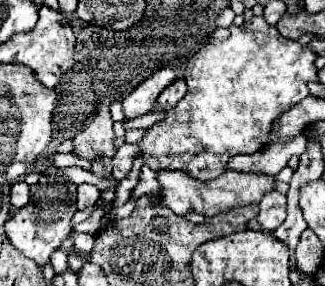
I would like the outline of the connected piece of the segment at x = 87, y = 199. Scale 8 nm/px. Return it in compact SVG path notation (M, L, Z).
M80 185L78 187L78 209L86 209L92 207L96 201L100 199L100 189L96 185Z

